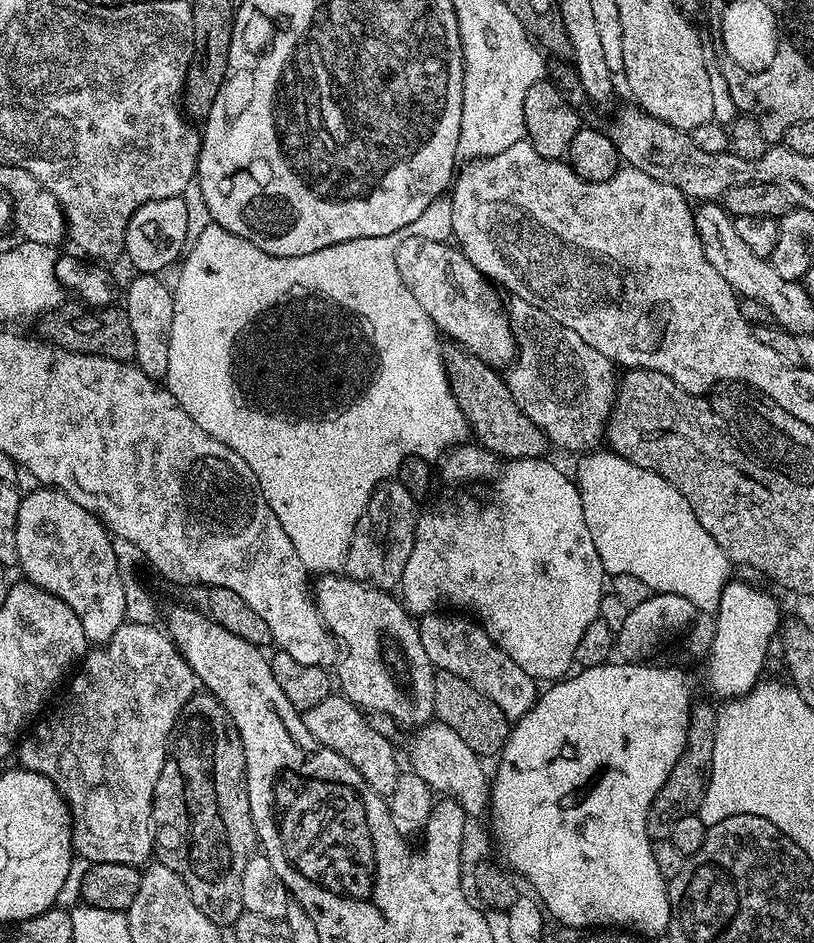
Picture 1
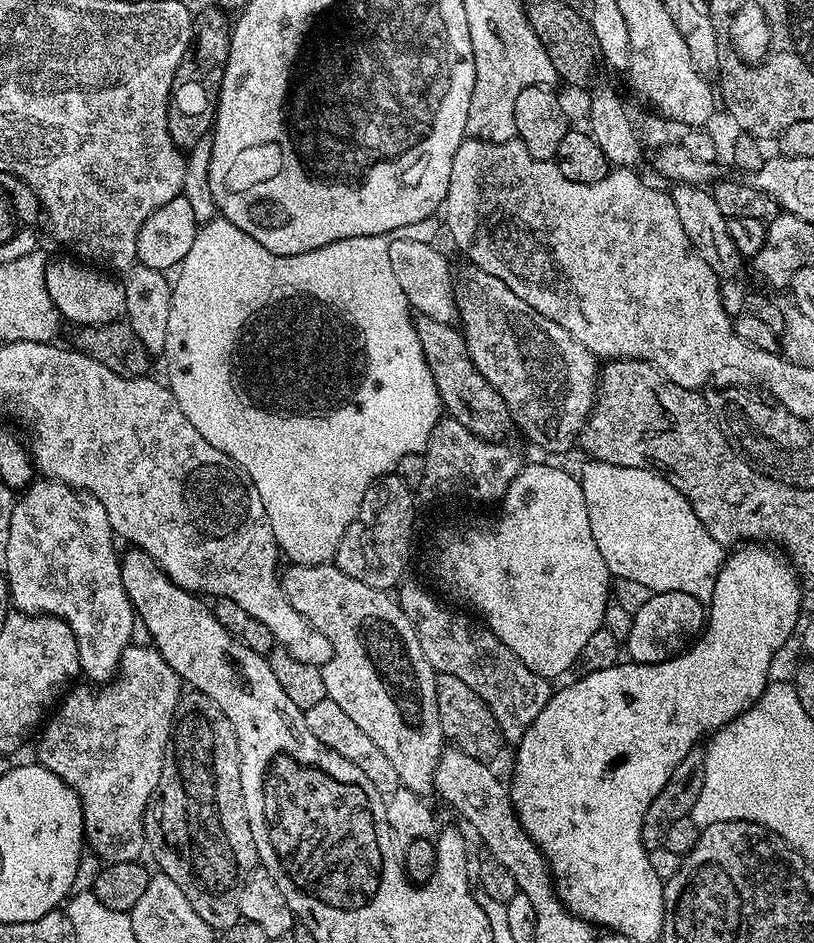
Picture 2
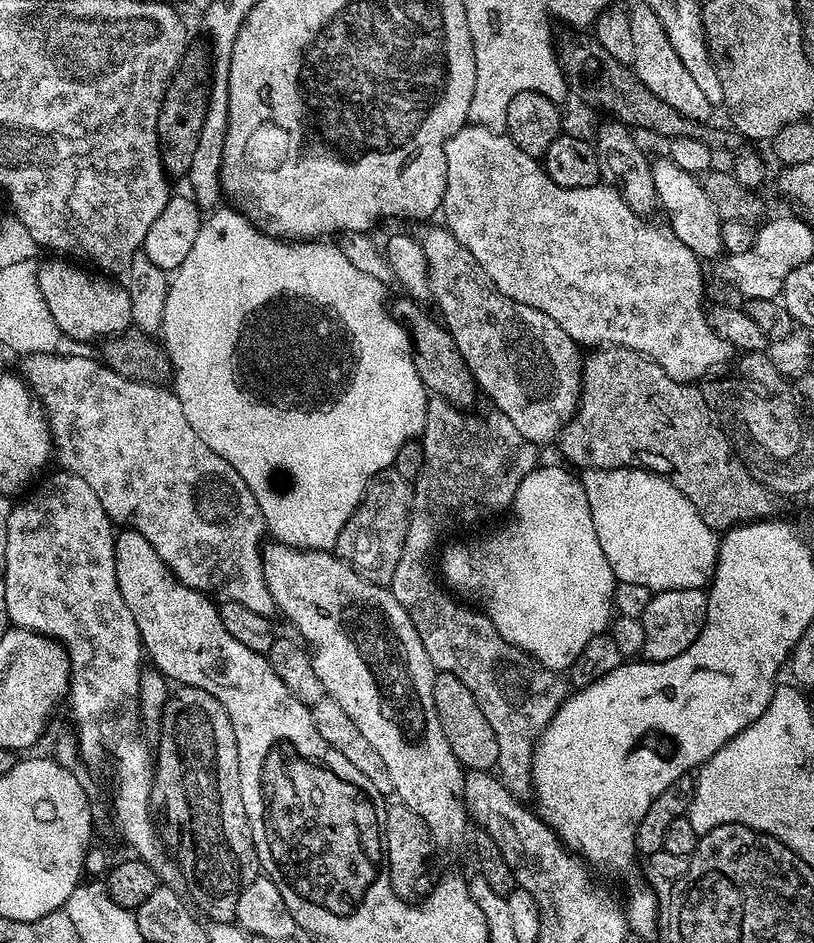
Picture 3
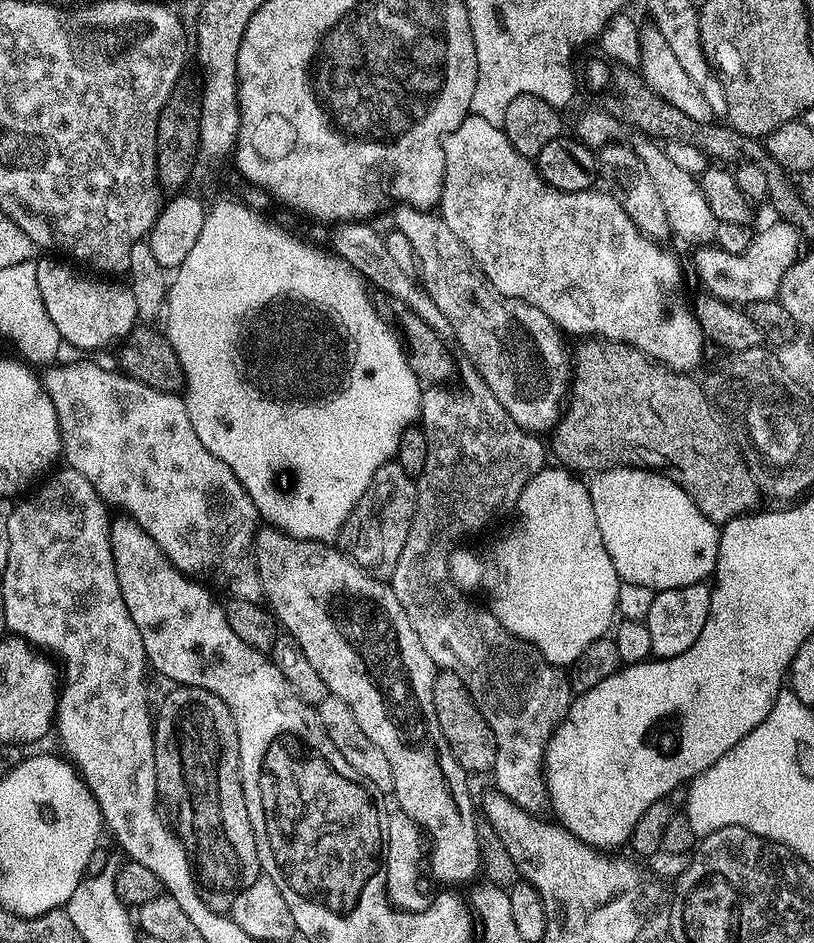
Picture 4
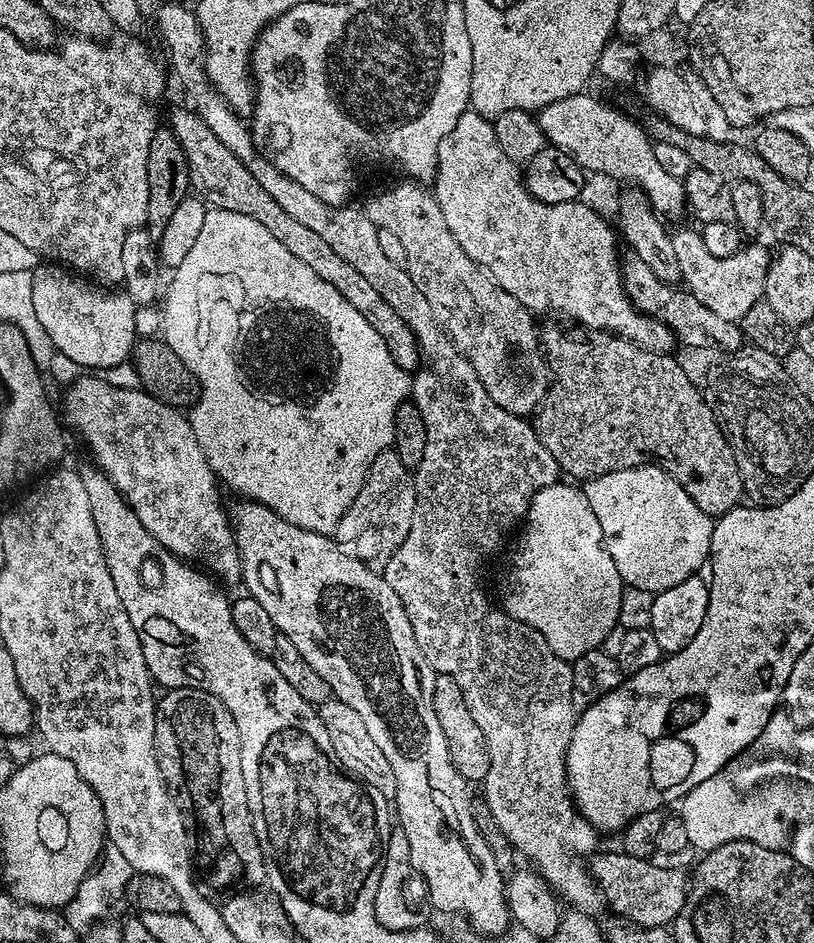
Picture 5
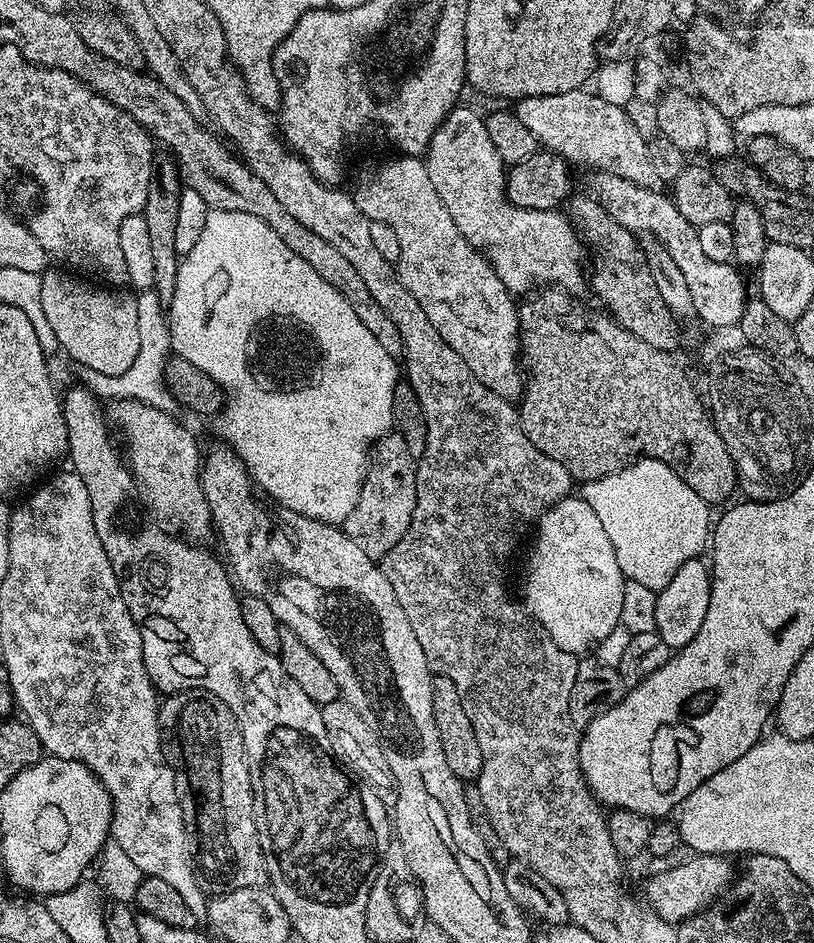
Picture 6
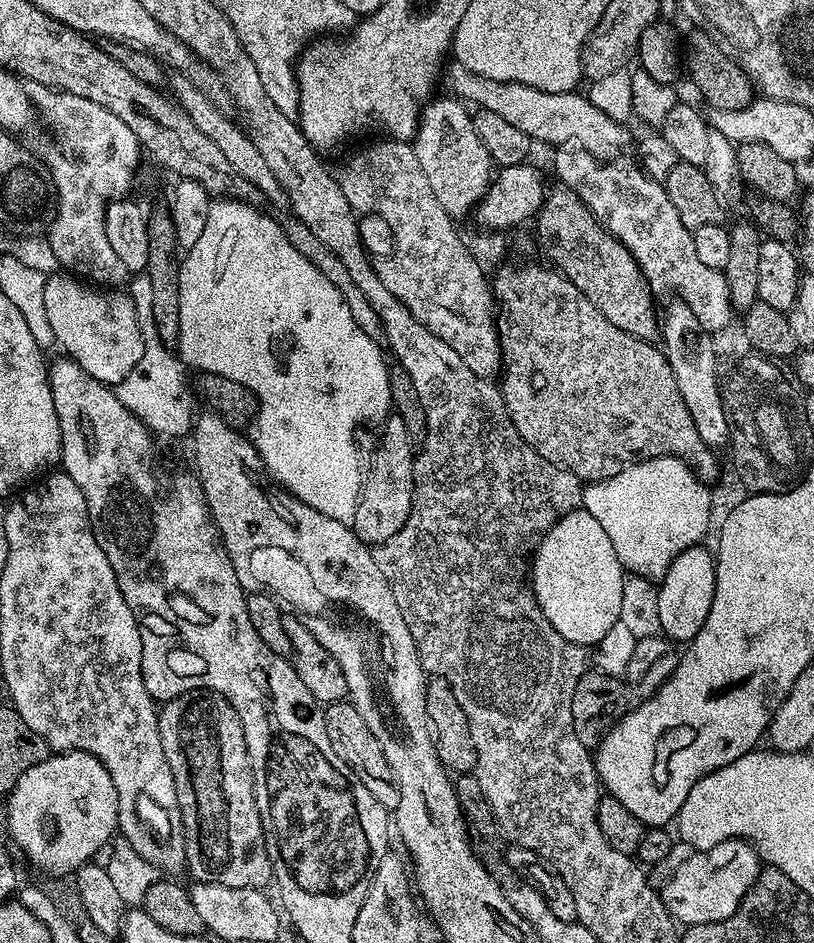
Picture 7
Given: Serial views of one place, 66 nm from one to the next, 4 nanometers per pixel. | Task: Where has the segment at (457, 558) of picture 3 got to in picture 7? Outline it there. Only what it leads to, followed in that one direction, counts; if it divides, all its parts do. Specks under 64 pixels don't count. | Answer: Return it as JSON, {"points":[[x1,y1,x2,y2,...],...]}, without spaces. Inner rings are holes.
{"points":[[583,510,566,514,545,534,530,569,532,592,542,614,562,638,581,646,595,646,610,634,610,626,619,624,625,575,606,530,594,514]]}

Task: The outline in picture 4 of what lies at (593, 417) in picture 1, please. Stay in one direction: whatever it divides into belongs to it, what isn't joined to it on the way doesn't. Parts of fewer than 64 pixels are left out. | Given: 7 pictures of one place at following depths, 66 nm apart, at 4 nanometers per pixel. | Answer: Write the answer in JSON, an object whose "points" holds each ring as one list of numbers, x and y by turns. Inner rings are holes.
{"points":[[401,203,397,208,395,231,406,234,406,242,410,242,412,247,419,283,448,320,455,343,460,343,464,351,463,359,478,370,490,394,498,398,502,410,506,410,518,426,533,434,544,434,555,428,570,388,570,356,567,351,564,353,565,337,560,329,553,320,546,318,546,314,542,314,542,310,538,310,538,306,530,306,496,291,489,280,485,280,484,272,472,261,472,255,465,250,462,242,458,242,454,230,446,226,443,216,409,204]]}

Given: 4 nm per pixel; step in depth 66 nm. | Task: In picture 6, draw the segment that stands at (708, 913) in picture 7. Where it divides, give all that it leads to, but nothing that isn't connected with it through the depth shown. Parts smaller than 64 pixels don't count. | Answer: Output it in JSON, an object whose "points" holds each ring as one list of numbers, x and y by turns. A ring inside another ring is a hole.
{"points":[[696,854,693,860,684,860,657,876,652,876,645,886,644,892,648,895,647,907,658,913,667,924,676,926,682,920,689,920,697,916,704,909,713,907,716,900,727,893,734,880,734,871,727,855,724,854]]}

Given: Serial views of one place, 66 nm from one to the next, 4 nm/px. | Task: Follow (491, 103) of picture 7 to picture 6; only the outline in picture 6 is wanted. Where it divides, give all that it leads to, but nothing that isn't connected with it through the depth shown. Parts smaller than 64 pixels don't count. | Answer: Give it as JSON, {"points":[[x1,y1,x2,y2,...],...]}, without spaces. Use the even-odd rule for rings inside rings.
{"points":[[583,88,563,94,524,96,515,101,514,111,518,122,530,129,541,149,556,152,573,165,589,164,597,173,626,178,643,188,661,187,658,174,654,174,654,162,650,162,646,136,625,109,606,102,595,91]]}

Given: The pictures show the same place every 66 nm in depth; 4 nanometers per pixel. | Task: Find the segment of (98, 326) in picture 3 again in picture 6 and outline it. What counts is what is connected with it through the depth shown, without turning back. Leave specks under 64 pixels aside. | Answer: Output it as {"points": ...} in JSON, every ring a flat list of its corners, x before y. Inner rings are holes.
{"points":[[48,270,40,277,42,310,59,347,69,359,76,360,82,366,106,375,122,374,133,366,142,343,137,297,131,291,120,292,124,290,113,290,89,282,68,270,60,271,64,272]]}

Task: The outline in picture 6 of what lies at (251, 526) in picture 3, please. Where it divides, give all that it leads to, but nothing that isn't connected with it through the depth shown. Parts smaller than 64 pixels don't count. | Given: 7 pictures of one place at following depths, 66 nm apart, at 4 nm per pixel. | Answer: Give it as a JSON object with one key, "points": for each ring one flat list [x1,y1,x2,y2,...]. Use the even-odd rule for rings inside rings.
{"points":[[112,400,106,408,106,419,118,433,122,441,123,451,126,453,128,470,136,480,136,487,142,497,142,504,161,525,169,529,181,528,183,535,192,542,204,542,208,535,213,535,214,525,212,511,206,502,206,494,200,481,202,467,202,448,196,445,196,440,176,421,177,417,170,412,155,409,154,406,134,400]]}

